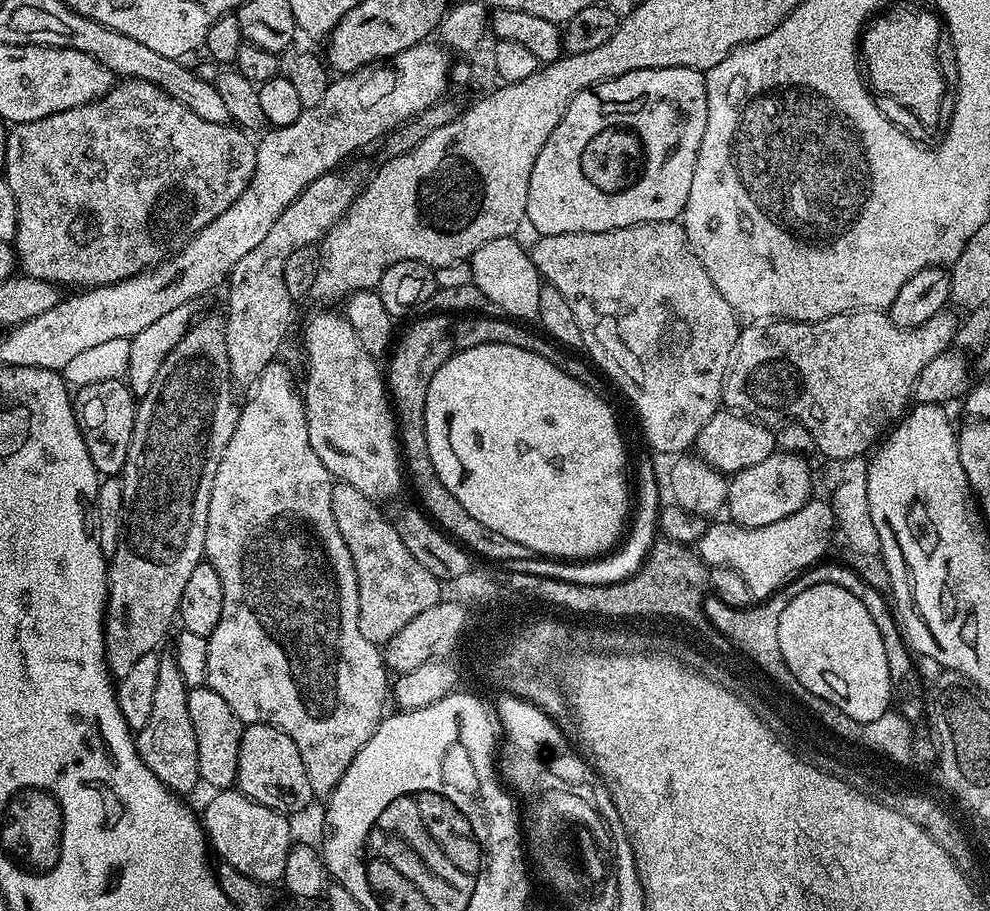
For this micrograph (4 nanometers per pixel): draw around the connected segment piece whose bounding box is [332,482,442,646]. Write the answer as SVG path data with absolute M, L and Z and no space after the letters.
M333 483L332 505L334 522L338 522L342 542L346 542L346 550L350 550L358 580L358 626L367 640L383 646L410 622L410 618L418 618L422 610L430 610L430 606L440 603L442 593L436 581L437 573L406 550L393 521L387 520L380 513L381 505L366 498L362 490L354 490L349 484Z

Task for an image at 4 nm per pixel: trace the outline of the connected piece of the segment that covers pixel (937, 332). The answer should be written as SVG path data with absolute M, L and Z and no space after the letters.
M857 308L850 312L839 312L825 320L814 320L811 322L806 320L761 320L749 323L747 326L741 327L738 338L734 342L734 350L730 354L728 370L724 374L723 407L741 414L751 413L753 411L751 409L753 396L762 407L769 408L772 412L777 412L780 418L796 420L802 426L806 426L806 430L810 430L810 434L814 434L819 455L829 456L830 459L836 460L835 462L843 462L855 456L864 456L871 453L877 441L905 415L906 409L910 404L912 384L918 378L918 374L922 374L922 369L933 358L938 358L938 354L949 351L953 347L958 323L958 316L955 316L955 314L957 315L952 310L939 312L934 314L934 318L930 318L930 322L922 322L922 326L917 328L899 328L894 326L894 322L888 317L887 311L879 308Z

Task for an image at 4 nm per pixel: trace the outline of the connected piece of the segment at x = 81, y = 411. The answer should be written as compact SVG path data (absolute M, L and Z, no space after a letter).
M123 379L94 382L74 392L74 411L80 433L84 435L90 450L90 462L104 478L116 478L126 466L126 454L130 450L130 438L134 434L137 397L133 396Z

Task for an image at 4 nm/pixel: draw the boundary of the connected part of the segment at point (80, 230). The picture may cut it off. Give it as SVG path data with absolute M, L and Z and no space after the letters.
M121 79L113 83L112 88L104 96L92 100L82 106L74 106L70 110L62 110L58 114L50 114L46 118L38 118L34 122L17 124L11 129L8 145L4 148L3 179L7 181L13 202L17 208L17 226L14 239L14 251L19 271L23 275L38 280L45 280L57 286L73 284L73 289L87 290L117 284L139 272L146 272L156 267L169 255L172 243L179 236L191 237L200 232L222 210L226 210L246 190L250 178L256 169L256 144L248 141L243 131L231 123L215 124L206 122L206 118L198 118L194 110L182 106L170 94L166 94L158 86L145 80Z

